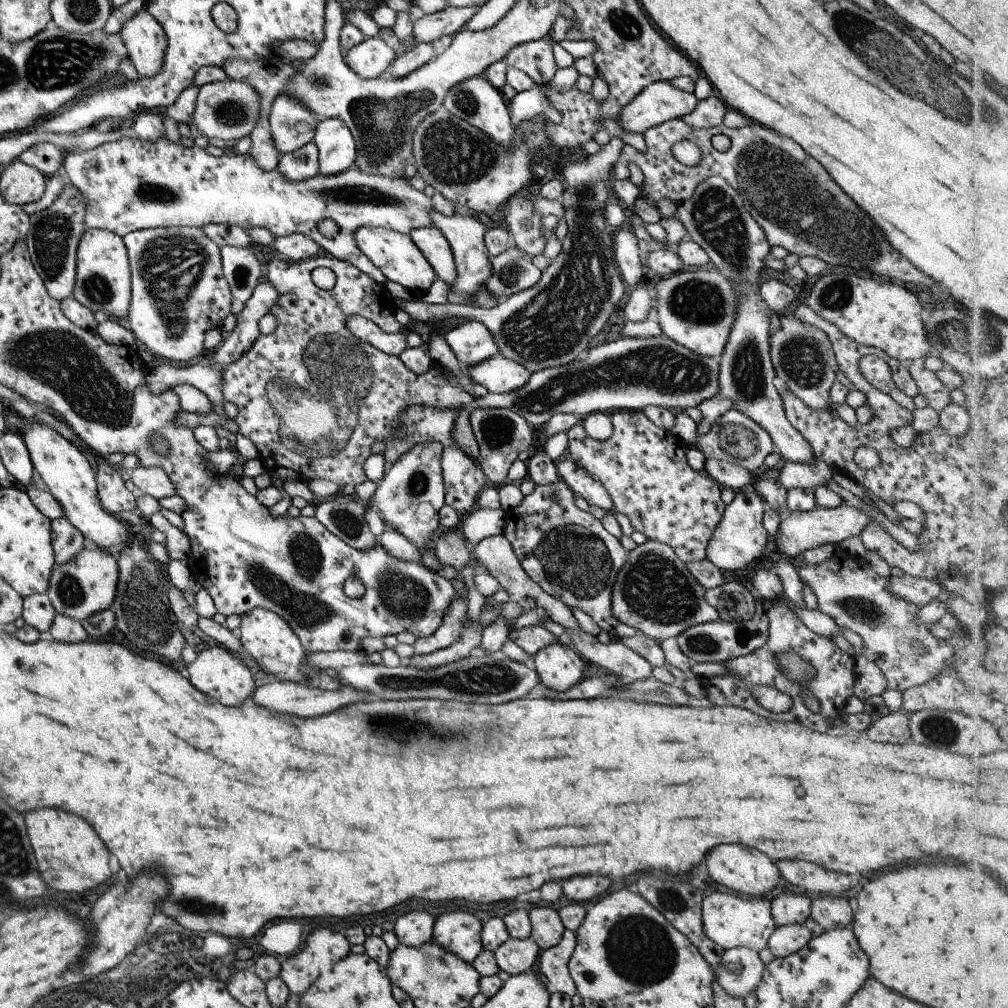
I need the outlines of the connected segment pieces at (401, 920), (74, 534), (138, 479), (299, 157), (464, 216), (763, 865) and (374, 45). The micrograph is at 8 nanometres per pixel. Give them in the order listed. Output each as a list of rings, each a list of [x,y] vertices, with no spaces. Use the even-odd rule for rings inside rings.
[[[405,912],[396,918],[392,932],[399,943],[416,947],[432,938],[434,920],[427,912]]]
[[[65,517],[50,521],[54,566],[70,561],[82,549],[85,538]]]
[[[135,465],[128,472],[131,482],[144,492],[159,500],[173,494],[171,481],[161,467],[140,467]]]
[[[311,141],[297,150],[281,154],[275,169],[292,181],[300,181],[317,175],[318,168],[318,150]]]
[[[453,205],[453,213],[451,216],[444,216],[435,210],[431,210],[429,218],[432,226],[437,228],[445,237],[445,240],[450,246],[454,265],[456,268],[456,279],[453,287],[449,290],[446,296],[447,303],[466,304],[471,298],[471,294],[475,292],[479,286],[483,287],[484,280],[491,274],[489,255],[483,245],[483,234],[487,227],[477,219],[477,213],[461,205]]]
[[[719,844],[711,848],[705,854],[705,866],[709,866],[709,872],[705,870],[710,878],[717,884],[725,886],[727,890],[739,892],[739,894],[749,894],[752,897],[763,897],[765,892],[769,892],[779,882],[780,872],[769,862],[765,854],[753,848],[741,848],[739,844]]]
[[[369,37],[347,49],[344,65],[362,79],[374,79],[386,75],[393,58],[394,50],[383,39]]]

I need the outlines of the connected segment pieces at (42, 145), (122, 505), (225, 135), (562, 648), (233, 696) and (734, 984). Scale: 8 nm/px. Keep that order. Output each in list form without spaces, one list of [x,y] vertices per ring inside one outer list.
[[[49,140],[28,146],[17,160],[35,167],[42,175],[49,178],[53,174],[60,172],[63,166],[63,155]]]
[[[97,458],[97,471],[94,472],[96,495],[106,512],[117,513],[121,510],[133,510],[136,500],[127,491],[117,467],[110,466],[105,460]]]
[[[239,79],[217,80],[198,88],[194,112],[187,126],[193,125],[199,135],[207,139],[238,140],[253,130],[259,117],[260,96],[251,85]]]
[[[550,642],[531,656],[530,665],[547,688],[564,691],[581,679],[583,661],[571,643]]]
[[[207,647],[197,653],[193,662],[186,664],[187,680],[213,701],[226,707],[239,706],[254,691],[255,676],[245,667],[234,654],[223,647]]]
[[[733,947],[725,949],[719,964],[713,969],[715,980],[727,994],[744,999],[751,990],[758,985],[764,969],[763,962],[757,952],[747,947]]]

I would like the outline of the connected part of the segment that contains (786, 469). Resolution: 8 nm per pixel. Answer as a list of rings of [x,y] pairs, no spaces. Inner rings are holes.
[[[818,458],[810,461],[795,462],[781,460],[778,481],[786,490],[794,488],[811,489],[826,486],[832,478],[832,470]]]

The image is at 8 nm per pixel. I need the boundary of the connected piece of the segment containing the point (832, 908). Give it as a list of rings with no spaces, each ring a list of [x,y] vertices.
[[[833,895],[811,897],[810,916],[824,931],[851,925],[852,913],[847,900]]]

